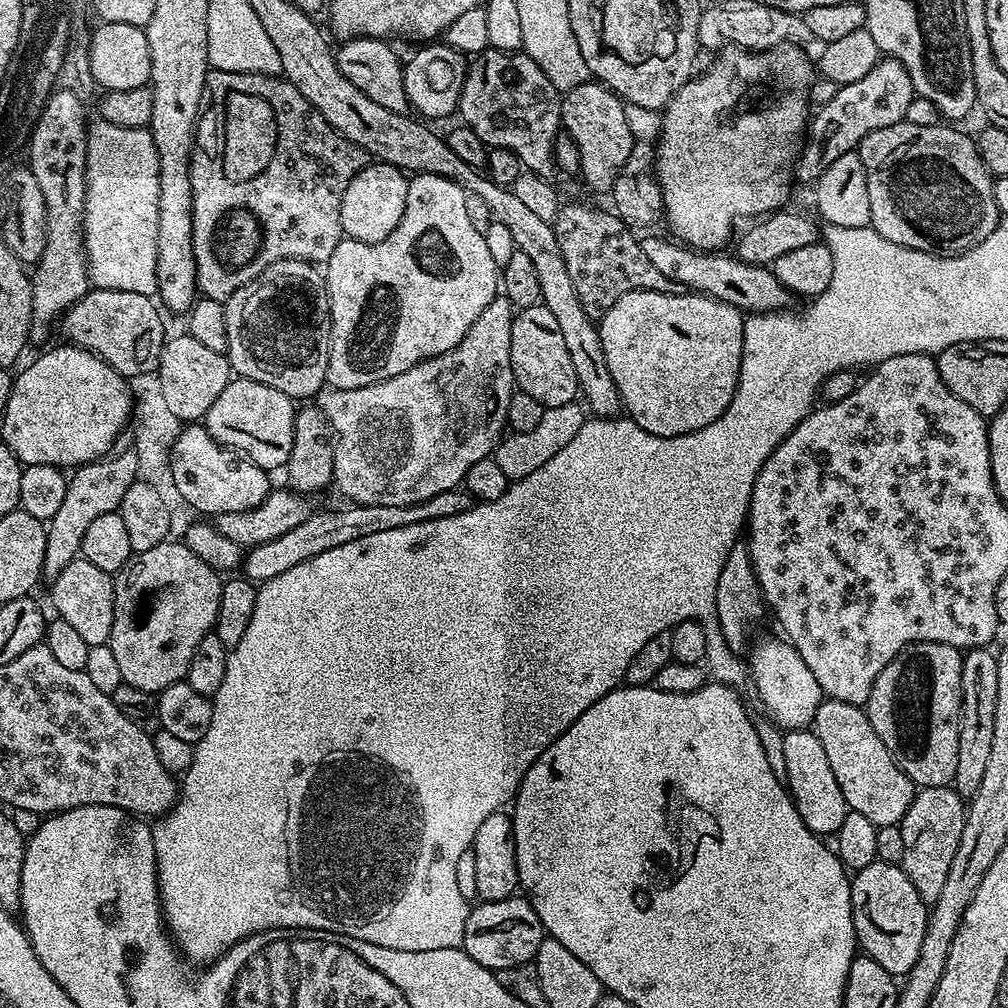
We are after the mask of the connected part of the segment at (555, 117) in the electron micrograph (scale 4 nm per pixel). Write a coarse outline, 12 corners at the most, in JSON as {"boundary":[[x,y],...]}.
{"boundary":[[523,51],[467,65],[458,116],[548,178],[562,132],[550,78]]}

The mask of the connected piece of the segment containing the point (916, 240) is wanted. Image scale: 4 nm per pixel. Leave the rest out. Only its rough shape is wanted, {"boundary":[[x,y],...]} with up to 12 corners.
{"boundary":[[907,122],[859,146],[871,228],[959,256],[999,224],[959,127]]}

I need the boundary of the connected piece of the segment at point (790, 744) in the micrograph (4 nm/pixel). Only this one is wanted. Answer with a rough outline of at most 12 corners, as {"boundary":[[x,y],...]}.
{"boundary":[[784,732],[786,787],[802,822],[831,837],[850,809],[822,742]]}

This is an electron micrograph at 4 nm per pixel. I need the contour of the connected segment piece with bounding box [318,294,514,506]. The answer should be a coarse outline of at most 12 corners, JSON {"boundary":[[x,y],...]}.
{"boundary":[[497,294],[446,354],[319,393],[345,501],[414,506],[493,455]]}

